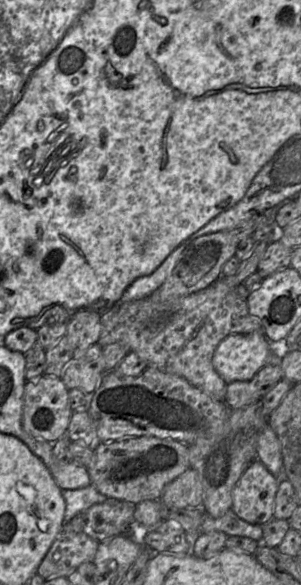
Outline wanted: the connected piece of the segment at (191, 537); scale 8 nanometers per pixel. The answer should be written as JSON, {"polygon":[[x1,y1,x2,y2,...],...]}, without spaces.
{"polygon":[[230,508,222,517,213,518,204,512,203,521,199,533,186,533,187,540,190,545,190,552,202,534,213,531,220,531,227,536,248,537,255,541,261,542,263,537,263,525,253,525,240,519]]}

